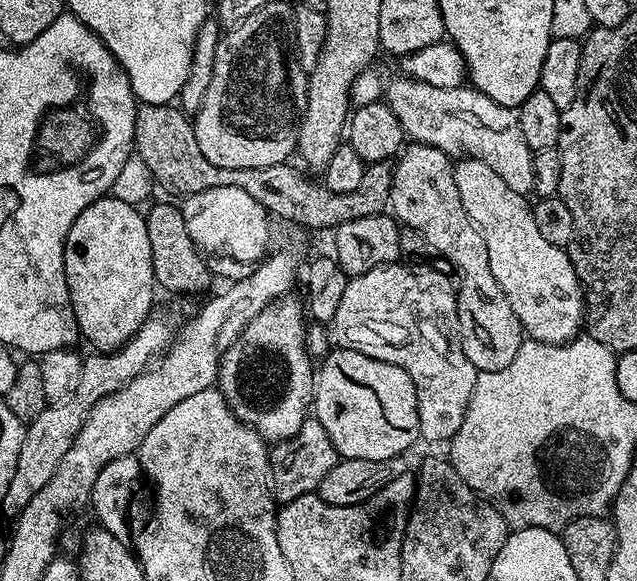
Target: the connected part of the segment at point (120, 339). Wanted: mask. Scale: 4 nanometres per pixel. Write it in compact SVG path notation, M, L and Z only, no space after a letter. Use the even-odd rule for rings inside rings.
M112 195L100 197L95 203L91 203L91 207L84 209L79 219L75 219L65 240L65 278L80 336L84 340L86 337L94 345L94 350L107 354L126 345L154 312L155 282L151 239L147 239L145 213L138 206Z

